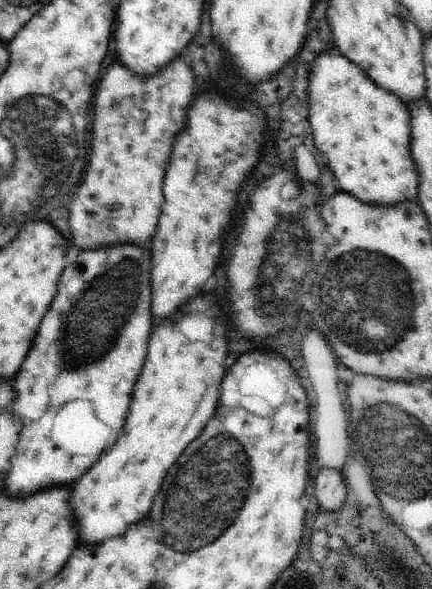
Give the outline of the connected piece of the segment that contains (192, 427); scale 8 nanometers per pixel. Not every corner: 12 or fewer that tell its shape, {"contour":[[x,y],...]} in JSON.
{"contour":[[163,319],[117,443],[73,489],[81,539],[149,515],[219,405],[229,353]]}

